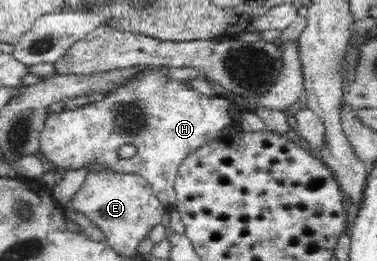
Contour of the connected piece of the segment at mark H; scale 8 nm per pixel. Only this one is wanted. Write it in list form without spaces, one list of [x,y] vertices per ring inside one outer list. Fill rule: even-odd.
[[[149,67],[139,69],[133,78],[105,92],[100,101],[87,102],[72,111],[47,114],[40,136],[40,150],[59,171],[68,168],[79,170],[92,164],[101,164],[107,171],[139,175],[151,185],[160,203],[165,208],[170,208],[176,204],[173,186],[181,160],[204,144],[217,140],[217,134],[224,128],[233,129],[240,121],[240,112],[241,109],[225,95],[209,96],[199,93],[189,81],[171,78],[167,68]],[[125,144],[133,144],[137,148],[137,154],[132,158],[119,157],[117,150]]]

